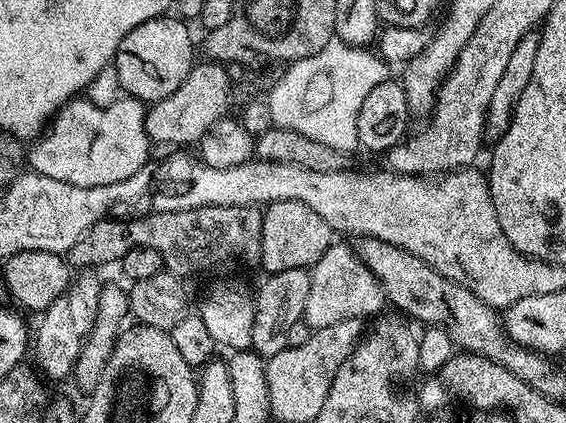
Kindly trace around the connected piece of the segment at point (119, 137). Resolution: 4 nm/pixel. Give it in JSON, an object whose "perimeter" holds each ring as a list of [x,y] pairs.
{"perimeter":[[[126,95],[113,103],[113,107],[104,109],[86,99],[68,101],[59,108],[45,132],[32,145],[35,146],[29,149],[29,165],[34,172],[77,187],[101,187],[129,179],[129,175],[147,164],[153,148],[153,142],[147,136],[144,102]]]}

